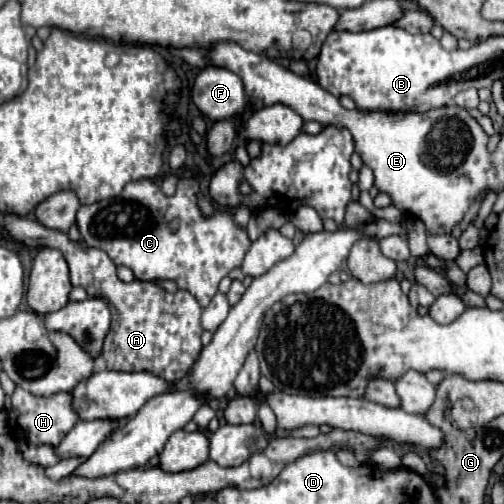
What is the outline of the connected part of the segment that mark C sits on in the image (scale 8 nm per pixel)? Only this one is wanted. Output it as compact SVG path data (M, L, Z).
M191 178L179 180L175 196L165 196L161 188L151 180L129 182L119 196L95 202L91 206L81 206L77 212L77 226L87 246L105 250L117 266L131 268L137 280L175 280L181 290L193 294L201 308L205 308L215 296L219 280L227 276L233 268L241 266L251 242L247 232L233 224L233 216L229 210L215 210L213 216L203 218L197 206L197 194L199 184Z

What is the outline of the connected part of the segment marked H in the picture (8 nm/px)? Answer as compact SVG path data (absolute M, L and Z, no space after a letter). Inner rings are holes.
M17 386L13 392L11 410L13 410L13 416L9 416L9 432L13 436L27 436L33 444L57 446L79 420L79 414L73 410L73 396L67 392L43 398L43 396L33 396L27 390Z

